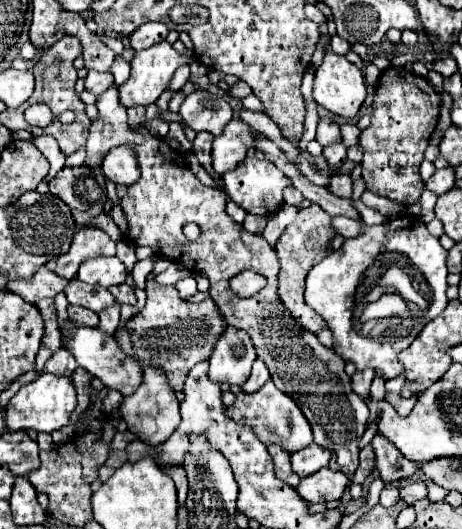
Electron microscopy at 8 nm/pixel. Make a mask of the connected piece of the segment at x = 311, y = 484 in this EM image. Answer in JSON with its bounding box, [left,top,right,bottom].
[296,468,348,502]

